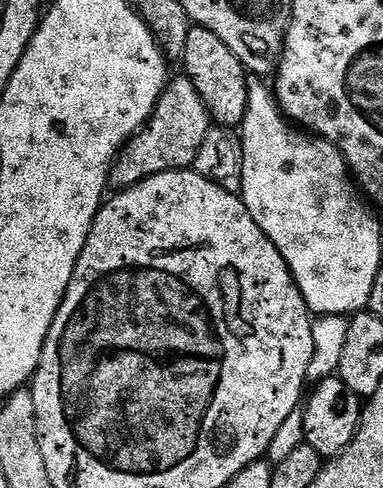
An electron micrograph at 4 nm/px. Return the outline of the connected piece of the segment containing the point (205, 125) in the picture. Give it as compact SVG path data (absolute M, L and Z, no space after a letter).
M187 76L179 77L173 77L164 87L148 123L128 139L117 154L112 171L108 173L108 185L113 191L128 190L155 174L195 167L198 148L202 148L202 140L214 123L202 96L198 94L198 88L194 88Z

